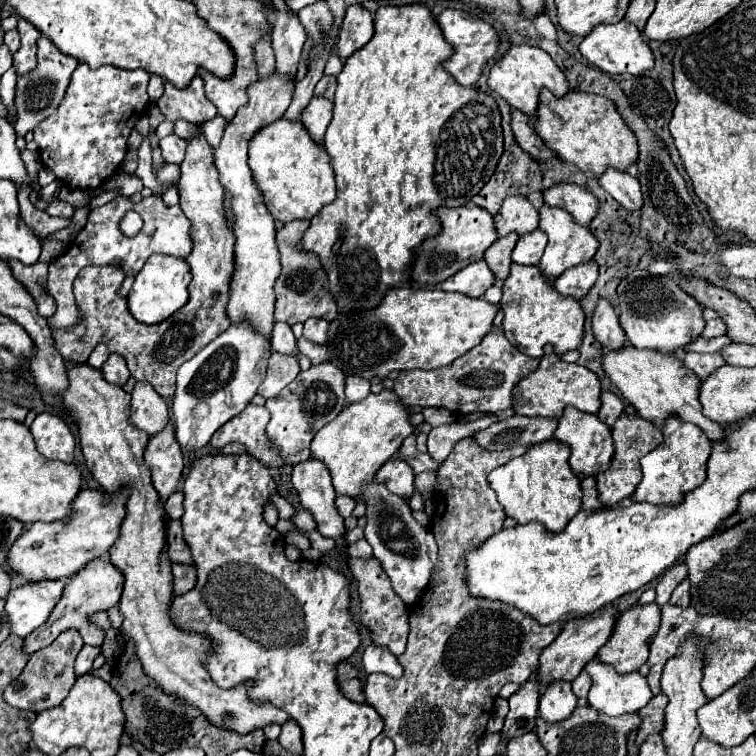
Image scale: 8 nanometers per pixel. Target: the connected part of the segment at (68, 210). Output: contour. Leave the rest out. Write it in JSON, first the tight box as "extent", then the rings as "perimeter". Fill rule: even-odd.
{"extent":[47,201,73,217],"perimeter":[[[53,201],[53,203],[49,203],[49,207],[47,207],[47,213],[49,215],[53,215],[53,217],[71,217],[73,215],[73,207],[69,205],[69,203],[65,203],[65,201]]]}

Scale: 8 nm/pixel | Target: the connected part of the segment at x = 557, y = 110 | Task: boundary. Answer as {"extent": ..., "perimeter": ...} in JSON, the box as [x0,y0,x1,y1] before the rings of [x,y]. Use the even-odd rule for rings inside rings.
{"extent":[535,89,639,177],"perimeter":[[[543,89],[535,131],[559,159],[575,163],[583,173],[593,173],[595,177],[603,175],[607,167],[625,171],[639,155],[637,139],[623,123],[615,103],[599,95],[569,91],[563,99],[557,99],[551,91]]]}

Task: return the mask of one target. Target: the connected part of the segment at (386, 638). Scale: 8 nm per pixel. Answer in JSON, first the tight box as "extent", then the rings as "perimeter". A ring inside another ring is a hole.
{"extent":[347,559,409,657],"perimeter":[[[347,559],[347,567],[357,581],[357,591],[361,597],[361,619],[363,625],[371,629],[375,645],[383,645],[391,649],[397,657],[407,647],[407,635],[409,635],[409,613],[401,597],[393,591],[389,577],[383,573],[383,567],[377,559]]]}

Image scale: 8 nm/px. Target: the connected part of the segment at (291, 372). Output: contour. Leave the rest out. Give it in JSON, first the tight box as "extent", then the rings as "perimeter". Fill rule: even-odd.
{"extent":[259,353,299,399],"perimeter":[[[271,353],[271,359],[267,363],[267,377],[259,385],[259,395],[265,399],[271,399],[281,393],[285,385],[289,385],[299,375],[299,363],[293,355],[279,355]]]}

